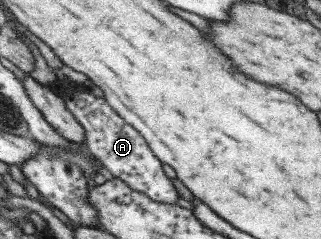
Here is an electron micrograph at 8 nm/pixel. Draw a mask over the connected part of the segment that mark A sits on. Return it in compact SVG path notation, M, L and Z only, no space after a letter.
M68 85L60 93L60 98L76 120L84 129L84 143L88 153L100 161L100 166L107 169L112 177L124 181L130 189L143 193L152 201L158 203L174 204L179 195L171 184L171 181L162 172L154 154L150 151L146 141L133 127L122 120L110 105L101 97L96 97L91 93L75 90Z

